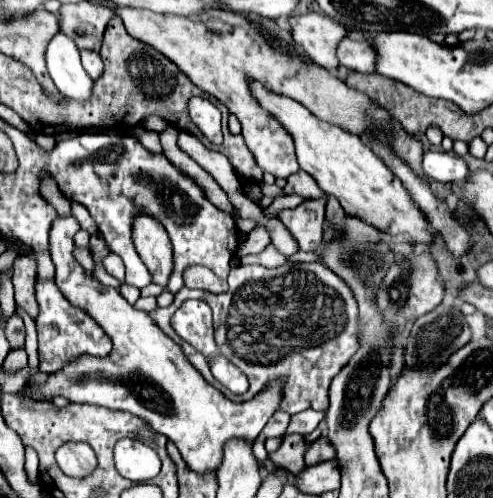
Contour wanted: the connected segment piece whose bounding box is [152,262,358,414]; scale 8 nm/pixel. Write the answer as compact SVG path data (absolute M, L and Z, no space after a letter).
M286 262L274 270L258 264L238 266L230 270L228 286L230 290L224 294L184 286L168 308L156 308L152 312L158 328L168 334L184 350L192 366L220 390L222 386L213 377L208 362L186 342L176 338L170 328L170 316L184 300L204 300L214 314L214 334L222 356L232 360L250 380L250 390L246 394L234 396L230 392L232 402L252 400L268 382L280 380L282 402L278 410L290 414L308 408L324 412L328 408L328 386L332 378L358 350L358 304L352 290L320 262Z

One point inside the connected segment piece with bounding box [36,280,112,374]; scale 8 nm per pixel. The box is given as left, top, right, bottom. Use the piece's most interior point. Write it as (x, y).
(64, 332)

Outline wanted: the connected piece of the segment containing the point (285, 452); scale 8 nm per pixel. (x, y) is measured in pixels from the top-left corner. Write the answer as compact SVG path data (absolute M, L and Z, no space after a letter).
M288 434L284 436L280 448L268 454L268 458L272 460L274 466L282 466L292 474L298 474L304 468L304 452L306 452L304 438L300 434Z

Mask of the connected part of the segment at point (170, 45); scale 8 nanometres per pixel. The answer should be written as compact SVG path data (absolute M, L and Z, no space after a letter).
M114 6L114 12L122 18L128 34L144 44L150 44L154 46L158 52L162 52L166 58L174 60L174 64L204 92L208 92L210 96L216 96L228 110L230 114L234 114L240 124L242 124L242 136L246 140L246 146L248 150L254 154L254 160L256 164L264 170L264 172L270 172L274 178L288 178L290 174L298 172L298 162L296 162L296 154L294 154L294 144L292 144L292 138L290 134L272 118L268 116L266 110L262 110L258 106L258 102L254 100L254 96L250 94L248 90L248 80L246 76L254 78L254 80L260 80L268 90L276 92L276 94L284 94L284 96L290 96L294 98L296 102L300 102L302 106L306 106L314 116L318 116L320 120L326 120L326 122L332 122L348 132L354 132L354 134L364 134L364 132L378 132L376 124L380 124L382 120L388 122L388 112L384 112L382 108L378 108L370 98L366 98L362 92L356 92L352 88L348 88L342 80L338 80L336 76L328 74L324 68L316 66L314 62L310 62L308 58L306 60L298 60L296 56L284 56L280 52L276 52L268 42L264 42L264 38L260 36L260 32L256 30L256 26L244 18L244 16L236 16L232 12L224 12L224 10L202 10L202 12L196 12L192 16L186 16L186 18L178 18L178 16L172 16L172 14L156 14L156 12L150 12L150 10L140 10L140 8L120 8L120 6Z

